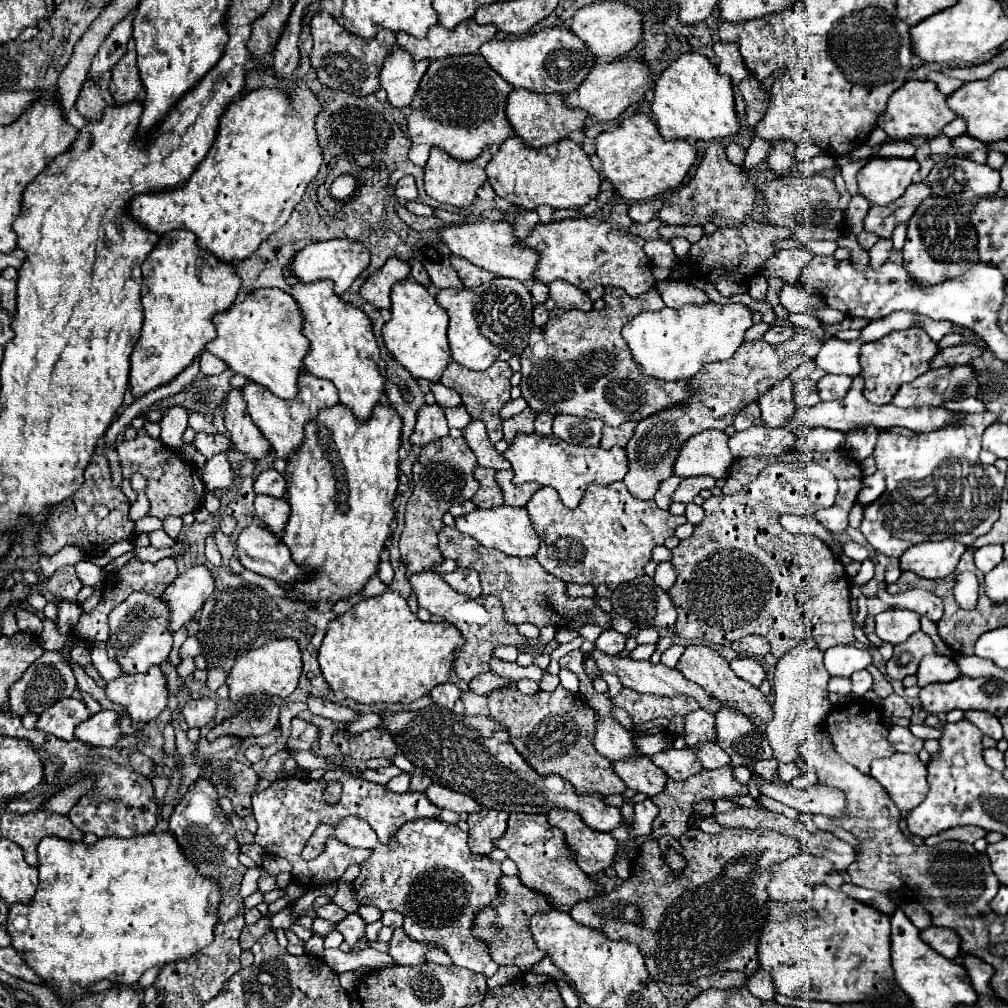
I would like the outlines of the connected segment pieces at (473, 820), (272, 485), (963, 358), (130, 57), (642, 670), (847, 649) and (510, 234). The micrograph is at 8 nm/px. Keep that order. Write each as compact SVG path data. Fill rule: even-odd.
M482 808L468 816L468 846L472 852L492 852L492 840L500 838L506 830L506 812Z
M276 470L262 472L254 482L256 494L268 494L268 496L284 496L286 494L286 480Z
M962 344L962 346L948 346L948 348L942 348L938 352L938 356L932 358L932 364L930 364L930 370L936 370L936 368L944 368L944 366L956 366L956 364L970 364L972 358L980 356L980 350L970 346L970 344Z
M130 40L128 52L112 68L110 94L118 106L124 106L128 102L134 102L140 96L140 92L142 92L142 82L140 82L138 66L136 66L136 50L134 50L134 40Z
M594 648L594 650L590 652L590 656L594 656L594 660L596 660L600 672L610 672L610 674L618 676L620 682L624 684L624 688L630 688L630 690L634 690L634 692L644 692L644 694L646 694L648 690L658 690L656 694L660 694L660 696L680 696L680 694L684 694L684 696L692 696L694 700L698 700L698 704L702 704L704 710L708 710L708 712L712 712L712 714L720 712L720 708L738 710L736 706L726 706L724 702L716 700L714 696L708 696L708 692L704 692L704 688L692 684L692 682L686 680L676 668L668 668L668 666L664 666L662 662L660 662L660 664L652 664L650 660L634 660L634 658L608 656L608 654L600 652L598 648Z
M834 646L824 652L826 660L826 670L830 676L842 676L850 678L854 672L864 670L872 662L872 654L864 648L856 646Z
M478 220L474 224L460 224L460 226L450 226L444 228L440 232L442 242L450 248L450 252L454 256L466 258L468 262L496 274L496 276L504 276L504 278L514 278L520 282L534 282L536 276L536 264L538 264L538 252L534 248L522 246L518 242L516 230L512 228L512 224L500 220L500 222L492 222L492 220Z

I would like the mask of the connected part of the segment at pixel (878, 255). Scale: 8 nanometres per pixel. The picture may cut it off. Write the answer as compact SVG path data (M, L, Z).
M880 238L876 242L876 246L870 250L870 266L872 268L880 268L880 264L884 264L884 260L888 260L890 250L892 250L892 240Z

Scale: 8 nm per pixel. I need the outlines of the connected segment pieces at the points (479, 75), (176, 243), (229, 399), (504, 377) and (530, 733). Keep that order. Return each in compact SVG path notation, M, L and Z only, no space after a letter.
M480 54L434 60L422 76L420 88L410 104L410 140L442 148L460 162L474 160L486 146L500 146L512 136L504 112L510 92L512 86L506 84Z
M188 230L164 234L142 264L142 274L144 326L130 358L130 392L134 398L172 382L194 362L206 344L216 338L212 318L226 312L240 290L234 268L216 260L210 252L202 252Z
M232 388L226 396L224 424L226 424L226 430L230 432L232 444L248 458L252 460L264 458L266 452L270 450L268 440L264 440L264 436L258 432L258 426L248 416L242 392L238 388Z
M450 362L440 378L440 382L448 388L454 388L460 396L462 396L462 404L466 406L468 414L472 418L478 418L486 424L486 430L488 430L488 436L490 436L490 442L496 444L502 440L502 418L500 418L500 410L504 408L506 402L510 402L510 376L512 376L512 370L508 366L508 362L494 362L488 370L484 372L474 372L474 370L468 370L456 362Z
M558 686L554 692L536 692L526 696L518 688L494 690L488 696L490 718L508 728L514 748L542 776L558 774L570 782L580 796L600 794L602 798L622 794L626 784L616 776L612 764L600 756L592 744L596 734L596 712L584 704L580 694L572 694Z

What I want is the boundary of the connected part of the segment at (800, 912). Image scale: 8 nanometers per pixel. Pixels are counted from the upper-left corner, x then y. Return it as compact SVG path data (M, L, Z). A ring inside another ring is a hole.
M816 886L802 902L768 902L768 918L760 934L760 966L772 976L778 994L832 1004L862 1002L868 996L888 996L894 984L890 966L890 918L844 892Z

